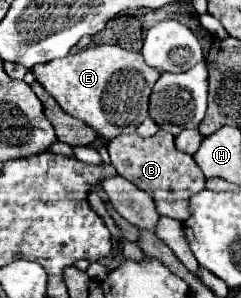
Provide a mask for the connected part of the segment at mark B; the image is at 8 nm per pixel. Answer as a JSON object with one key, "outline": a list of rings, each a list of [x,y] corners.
{"outline":[[[158,131],[154,137],[146,139],[136,133],[122,133],[108,143],[108,153],[110,153],[110,163],[116,167],[118,175],[132,181],[140,191],[146,191],[154,199],[154,203],[164,203],[156,205],[162,217],[172,217],[180,223],[184,223],[190,217],[188,199],[204,189],[206,177],[196,165],[192,155],[182,153],[174,147],[172,133]]]}

